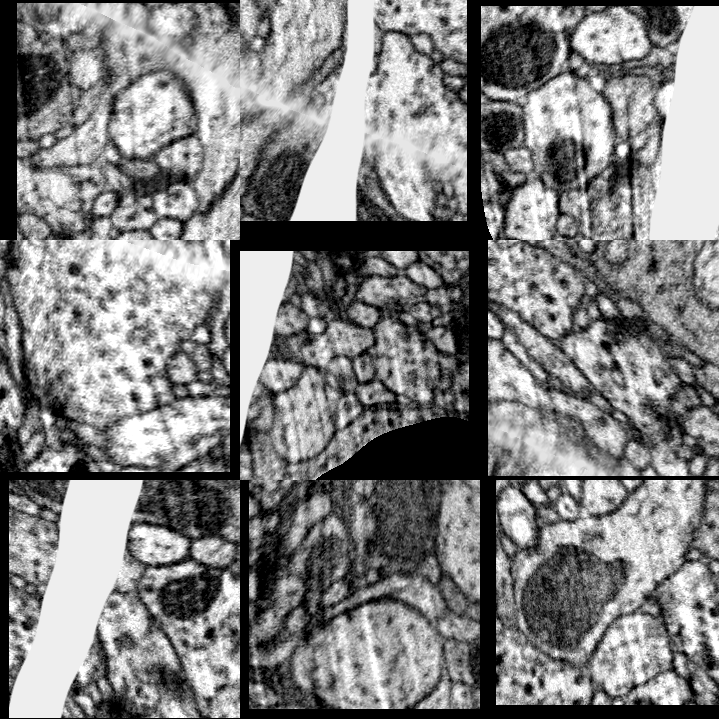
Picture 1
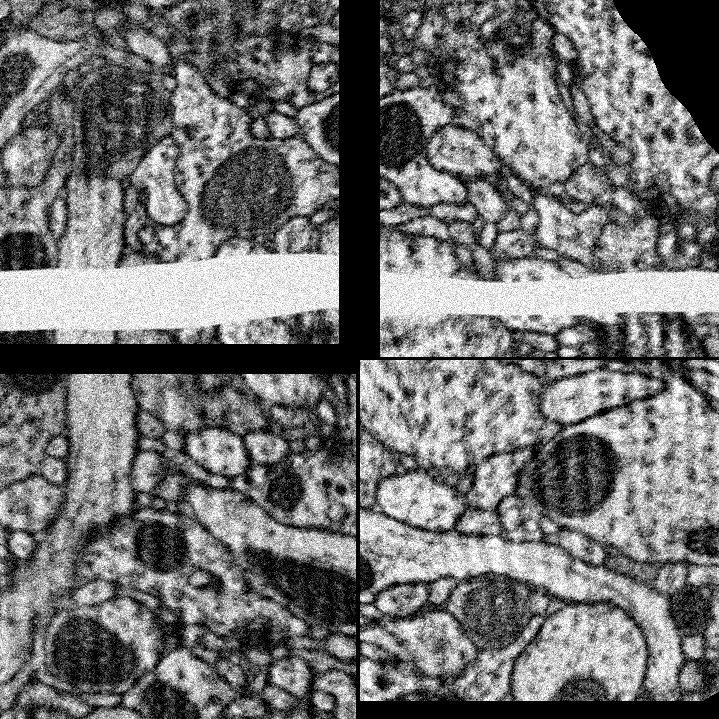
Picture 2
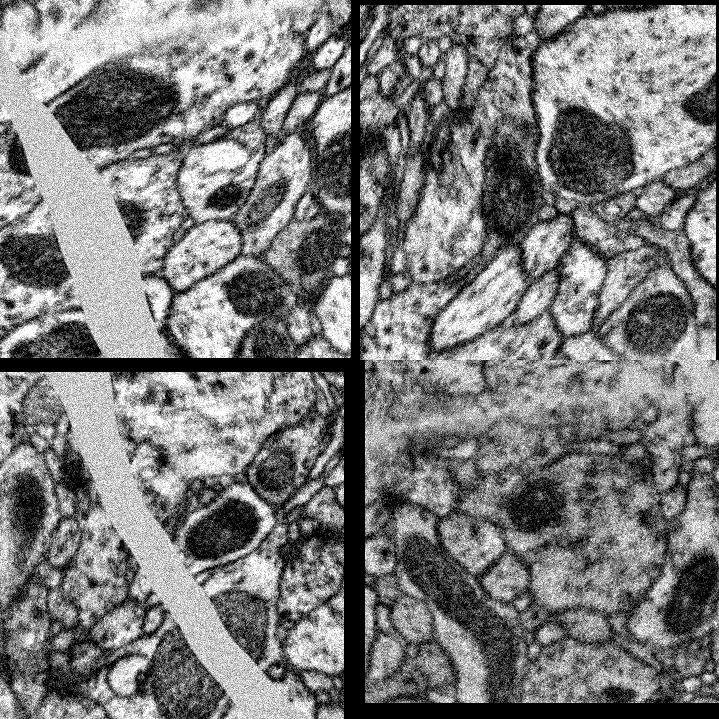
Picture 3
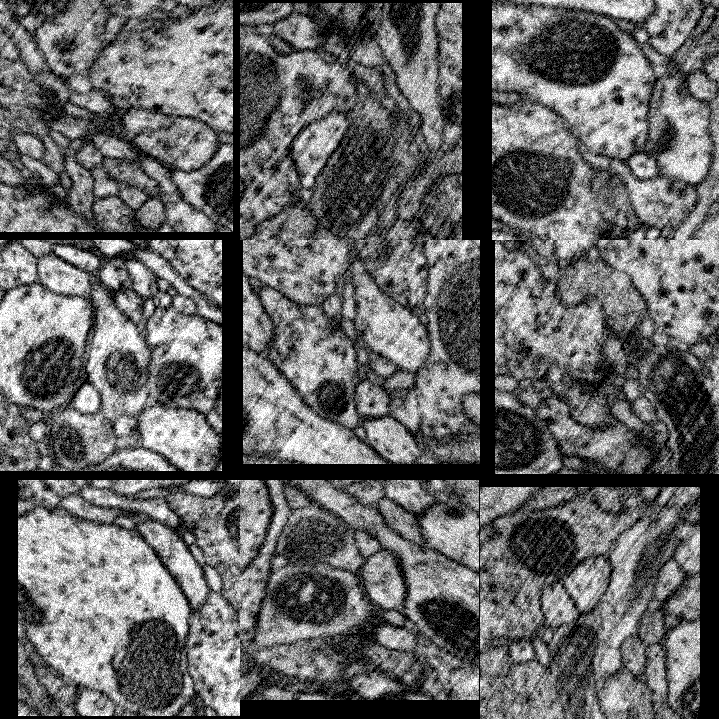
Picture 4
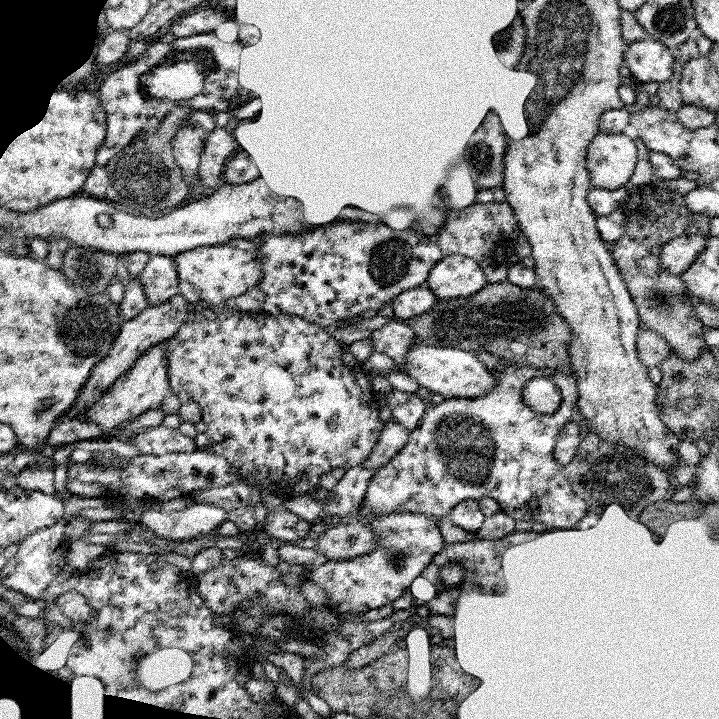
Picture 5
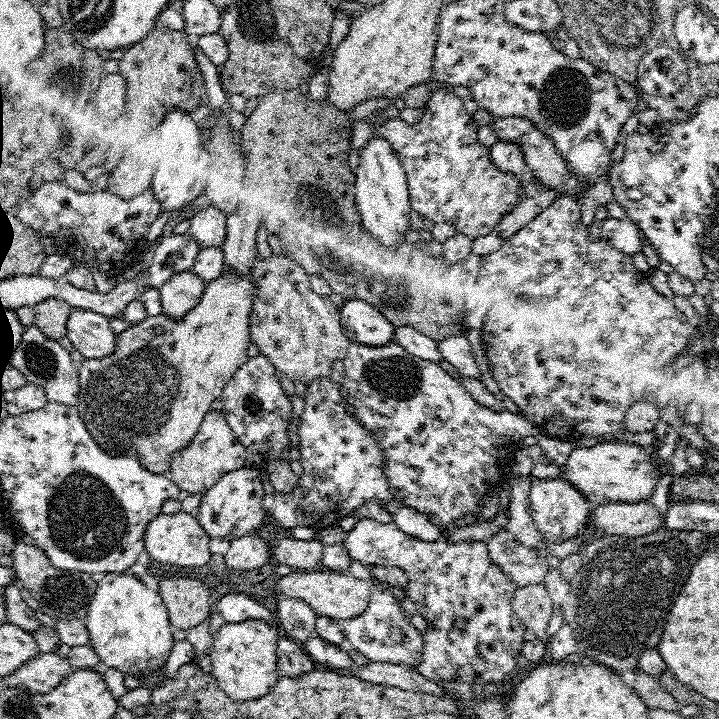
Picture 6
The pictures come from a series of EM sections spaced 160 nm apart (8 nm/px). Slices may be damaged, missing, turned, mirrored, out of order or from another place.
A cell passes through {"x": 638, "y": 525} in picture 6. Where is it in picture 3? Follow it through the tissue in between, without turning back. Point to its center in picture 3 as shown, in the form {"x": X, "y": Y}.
{"x": 538, "y": 298}

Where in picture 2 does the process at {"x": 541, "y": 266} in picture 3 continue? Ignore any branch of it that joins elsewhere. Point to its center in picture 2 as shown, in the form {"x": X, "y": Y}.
{"x": 495, "y": 478}

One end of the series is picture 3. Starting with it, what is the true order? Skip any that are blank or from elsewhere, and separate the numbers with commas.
3, 4, 2, 5, 1, 6

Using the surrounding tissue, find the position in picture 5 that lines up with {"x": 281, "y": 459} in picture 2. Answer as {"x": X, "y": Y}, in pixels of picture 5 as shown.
{"x": 408, "y": 294}

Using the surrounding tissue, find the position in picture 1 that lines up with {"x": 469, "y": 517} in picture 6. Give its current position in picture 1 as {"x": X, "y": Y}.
{"x": 462, "y": 262}

